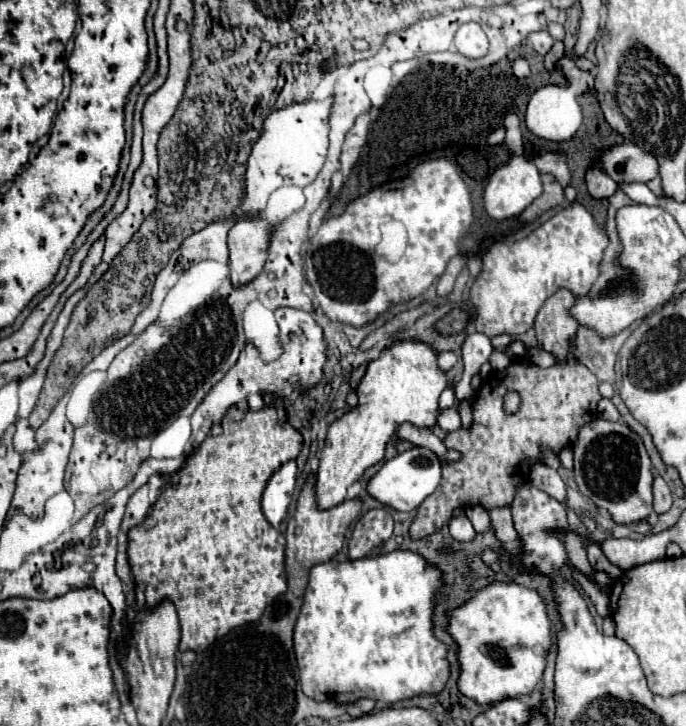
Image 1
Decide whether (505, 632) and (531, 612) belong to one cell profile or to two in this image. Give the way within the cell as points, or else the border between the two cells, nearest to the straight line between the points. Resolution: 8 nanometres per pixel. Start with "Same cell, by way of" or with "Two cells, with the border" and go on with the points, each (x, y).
Same cell, by way of (522, 612)

